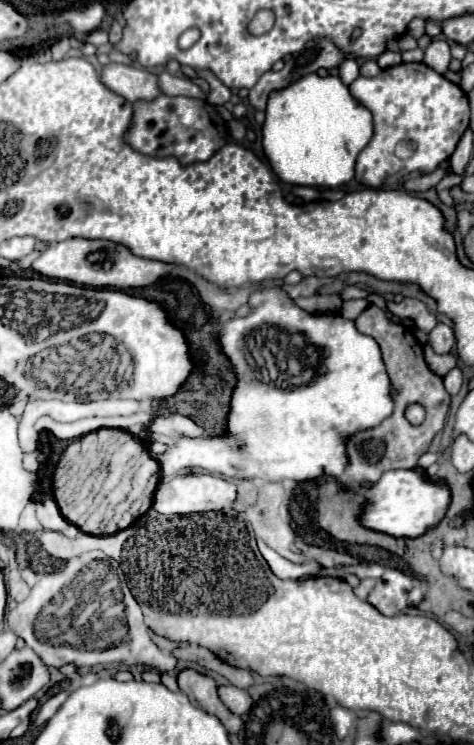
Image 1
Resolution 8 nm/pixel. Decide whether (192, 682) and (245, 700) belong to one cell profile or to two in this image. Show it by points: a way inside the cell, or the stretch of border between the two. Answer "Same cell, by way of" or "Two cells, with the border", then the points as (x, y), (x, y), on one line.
Two cells, with the border (218, 688), (219, 699), (221, 699), (223, 705), (225, 705), (225, 707), (227, 707), (227, 709), (229, 709), (231, 713), (241, 716)

